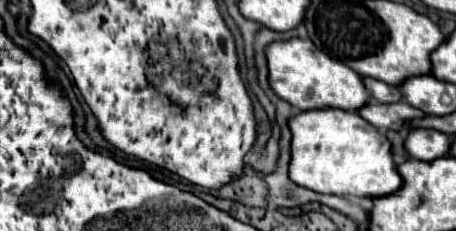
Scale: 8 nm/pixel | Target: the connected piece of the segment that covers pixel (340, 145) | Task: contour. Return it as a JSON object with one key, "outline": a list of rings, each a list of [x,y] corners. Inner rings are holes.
{"outline":[[[322,108],[322,110],[308,110],[298,112],[296,116],[288,118],[288,128],[292,134],[290,140],[290,164],[288,174],[290,180],[298,186],[316,190],[320,194],[352,194],[360,198],[380,198],[390,192],[396,192],[402,184],[402,178],[396,170],[396,164],[390,158],[390,142],[382,132],[374,126],[364,122],[358,114],[340,108]]]}

